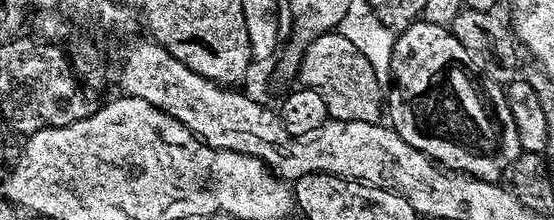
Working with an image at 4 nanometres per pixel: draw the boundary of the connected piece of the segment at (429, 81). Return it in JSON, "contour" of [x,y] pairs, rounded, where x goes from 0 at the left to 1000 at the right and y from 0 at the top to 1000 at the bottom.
{"contour":[[[769,95],[744,105],[709,182],[709,255],[702,332],[706,345],[706,414],[722,432],[727,464],[744,441],[803,441],[803,405],[783,405],[796,341],[819,305],[827,327],[839,332],[839,264],[848,250],[812,127],[794,123]]]}

